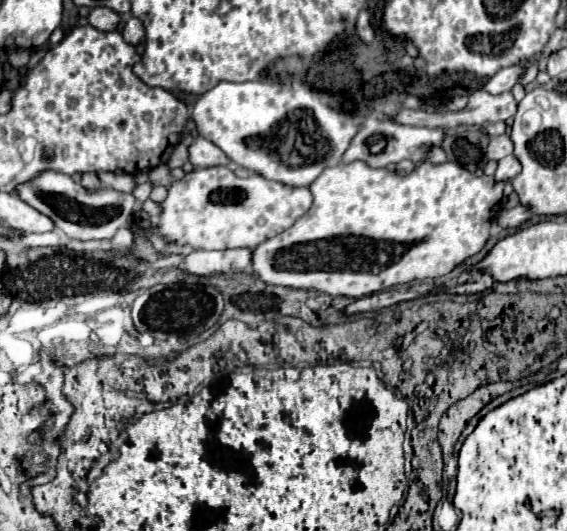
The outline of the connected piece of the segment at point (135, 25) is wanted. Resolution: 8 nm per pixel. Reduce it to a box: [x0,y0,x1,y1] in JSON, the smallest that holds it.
[121,16,145,46]

